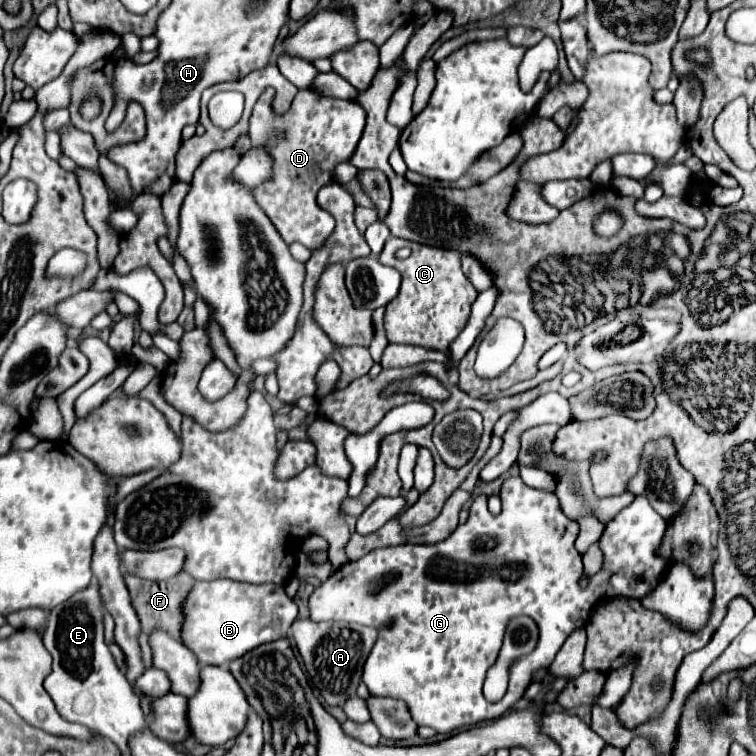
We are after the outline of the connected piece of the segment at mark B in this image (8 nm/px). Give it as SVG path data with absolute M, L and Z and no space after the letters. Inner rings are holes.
M230 579L196 581L184 605L186 619L182 627L182 639L188 645L188 649L198 657L200 665L228 665L228 661L242 657L244 653L248 653L250 649L262 643L286 637L296 615L298 615L298 605L290 597L286 597L282 585L270 585L270 583L250 585L250 583L238 583Z

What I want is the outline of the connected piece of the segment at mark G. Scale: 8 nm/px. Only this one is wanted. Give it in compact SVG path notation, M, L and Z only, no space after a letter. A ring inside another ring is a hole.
M510 477L510 479L504 481L504 485L501 487L500 498L502 501L502 513L494 517L494 515L486 509L484 495L474 497L474 503L472 503L472 507L470 507L470 517L468 517L468 521L466 521L464 525L460 525L460 527L450 535L450 539L452 539L452 555L450 555L450 545L448 545L448 555L444 555L444 543L440 543L440 545L430 545L432 557L430 557L430 553L426 553L426 549L414 549L414 545L398 545L398 547L376 549L376 551L372 551L374 555L368 553L366 557L362 557L362 559L358 559L358 561L354 561L354 563L344 565L344 567L340 569L340 573L334 571L334 575L332 575L328 581L324 581L322 587L318 587L318 589L312 593L312 597L310 597L310 619L312 619L312 621L340 621L340 619L342 619L342 621L360 623L360 625L370 625L370 627L378 627L378 629L380 629L378 641L376 641L376 645L374 645L370 657L368 657L368 661L366 661L366 665L364 665L364 677L362 677L362 679L364 679L366 687L370 689L372 695L378 695L378 697L392 697L392 699L402 699L402 701L406 701L406 705L408 705L408 709L410 709L414 721L416 721L418 725L428 725L428 727L436 729L438 733L450 733L450 731L460 729L460 727L466 727L466 725L476 725L476 723L480 723L480 721L488 721L488 719L498 719L498 717L502 717L502 715L504 715L504 713L524 695L526 687L530 685L532 673L534 673L536 669L540 669L540 667L550 667L552 661L554 661L554 657L556 657L556 653L558 653L558 649L560 649L562 643L566 641L566 637L568 637L578 625L580 625L580 627L586 625L586 621L588 621L588 617L590 617L590 609L592 609L598 601L602 601L604 595L606 595L606 599L614 599L614 597L620 597L620 595L622 595L622 597L640 599L640 597L644 597L646 593L650 593L652 589L656 589L656 585L664 579L666 569L668 569L668 563L658 555L658 547L660 547L662 537L664 537L664 531L666 531L666 521L650 507L650 503L646 501L646 497L642 497L642 495L638 495L638 497L634 499L632 505L628 505L626 509L622 509L622 513L618 513L618 517L614 517L614 519L606 525L606 529L604 529L604 533L602 533L602 537L600 537L600 545L602 545L602 551L604 551L604 557L606 557L604 569L602 569L598 575L590 575L590 583L588 583L584 589L582 589L582 585L580 585L580 579L584 577L582 557L580 557L580 553L574 549L574 521L570 521L570 519L562 513L556 495L554 495L554 493L540 491L540 489L528 487L528 485L522 483L520 477ZM518 615L528 615L528 617L532 617L532 619L536 621L536 625L538 625L538 629L540 629L538 647L534 649L534 653L524 655L522 659L518 659L518 661L512 665L512 669L510 669L510 685L508 685L506 695L504 695L498 703L488 703L488 701L484 699L484 695L482 695L482 683L484 683L486 671L490 669L490 665L492 665L492 663L496 661L496 657L498 657L498 651L500 651L500 647L502 647L502 639L504 639L504 631L506 631L506 627L508 627L508 621L510 621L512 617L518 617ZM388 621L394 621L394 625L392 625L390 629L384 627Z

